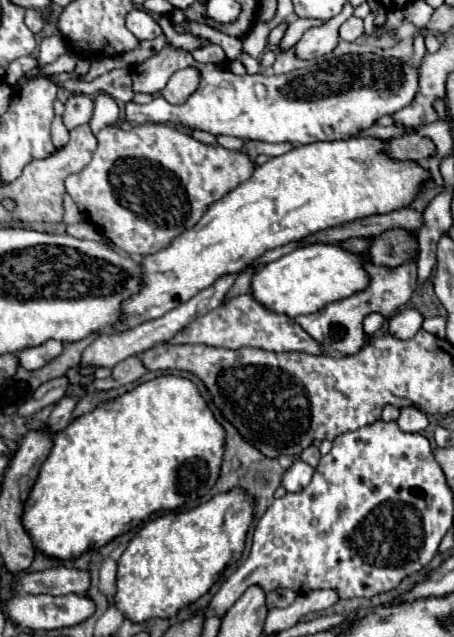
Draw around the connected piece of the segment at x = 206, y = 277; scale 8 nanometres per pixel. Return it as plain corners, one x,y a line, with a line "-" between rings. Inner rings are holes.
377,137
319,141
295,147
285,155
273,157
267,163
257,165
251,179
241,183
223,199
215,201
195,227
181,233
169,247
161,249
159,253
147,255
141,261
145,279
143,289
123,303
123,327
135,327
143,321
165,315
167,311
189,301
201,289
213,285
219,277
243,271
271,249
277,249
291,241
299,241
321,229
409,207
423,191
421,181
431,181
431,173
427,167
413,165
413,161
389,161
389,157
381,153
381,145
387,145
387,141

